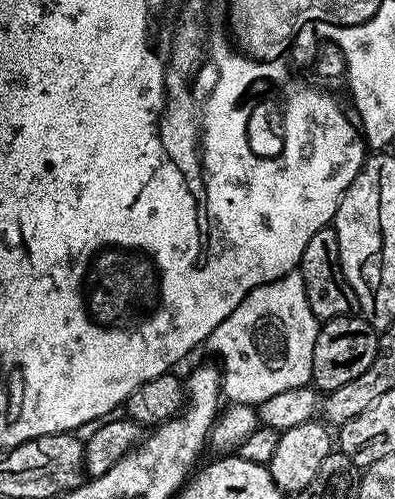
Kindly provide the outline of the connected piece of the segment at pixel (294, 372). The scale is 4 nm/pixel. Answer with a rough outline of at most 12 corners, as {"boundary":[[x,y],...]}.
{"boundary":[[298,272],[217,324],[222,397],[308,385],[320,325]]}

